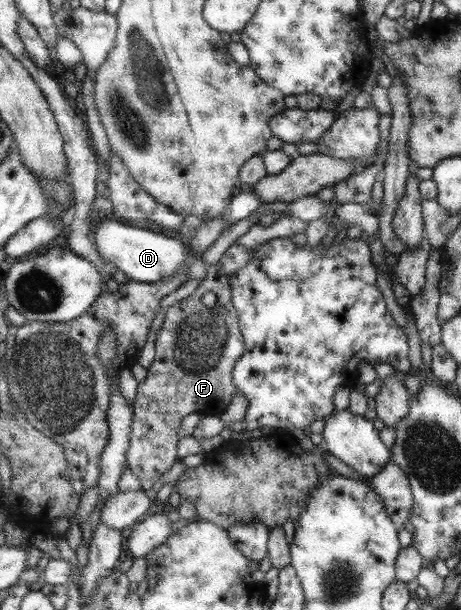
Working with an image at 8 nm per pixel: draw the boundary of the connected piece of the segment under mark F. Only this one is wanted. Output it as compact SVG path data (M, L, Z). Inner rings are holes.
M218 263L207 270L206 278L200 283L194 295L173 305L167 312L156 341L154 361L147 369L144 381L139 384L138 396L134 409L133 429L130 435L130 448L127 450L128 467L136 475L141 487L152 489L163 473L167 473L179 461L178 443L179 427L183 417L191 413L220 416L231 405L231 399L236 393L231 379L233 364L243 354L244 345L239 333L237 313L231 304L230 277L223 274ZM212 292L217 296L214 307L203 305L203 294Z

